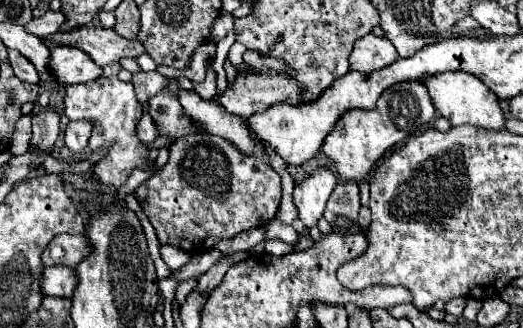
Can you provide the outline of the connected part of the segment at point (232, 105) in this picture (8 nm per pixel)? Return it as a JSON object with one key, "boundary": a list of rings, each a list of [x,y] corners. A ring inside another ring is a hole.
{"boundary":[[[244,52],[244,60],[252,66],[252,70],[256,70],[256,74],[250,76],[236,76],[236,82],[232,86],[226,88],[226,92],[218,98],[218,102],[230,112],[230,114],[238,114],[240,118],[250,118],[252,114],[264,112],[266,108],[278,104],[278,102],[288,102],[288,104],[300,104],[300,92],[302,86],[294,80],[284,76],[282,70],[282,62],[274,60],[274,58],[262,58],[256,52]]]}

